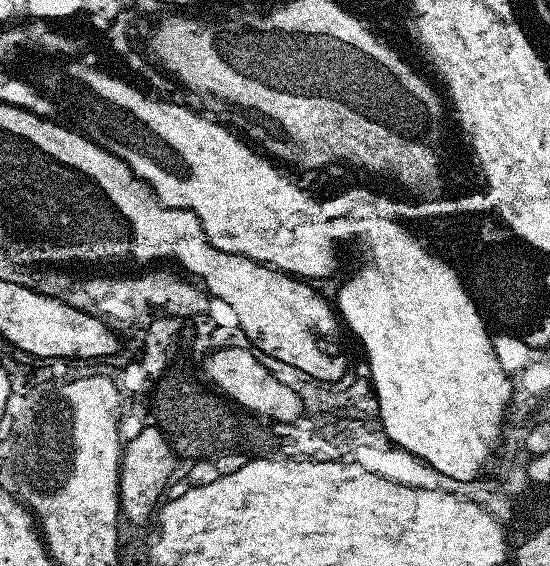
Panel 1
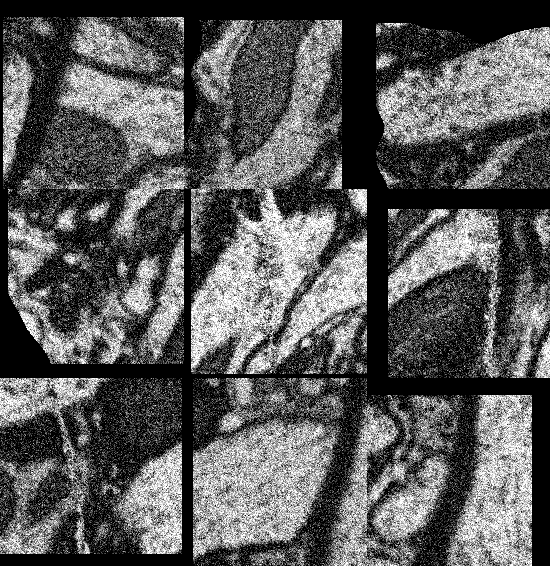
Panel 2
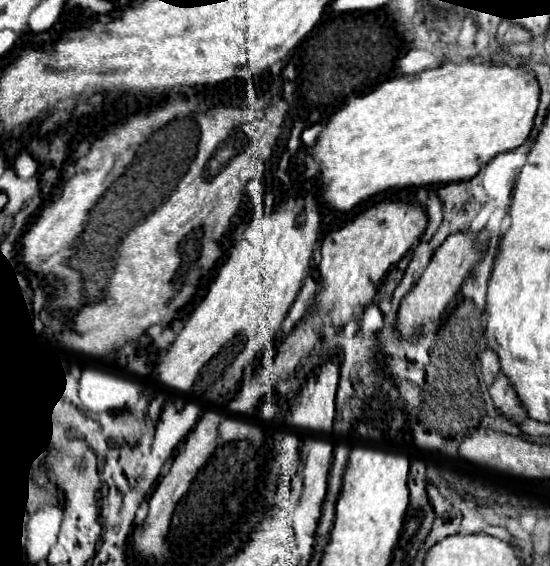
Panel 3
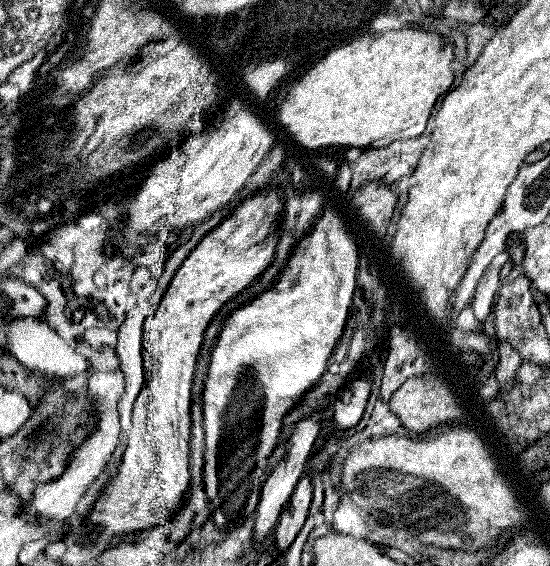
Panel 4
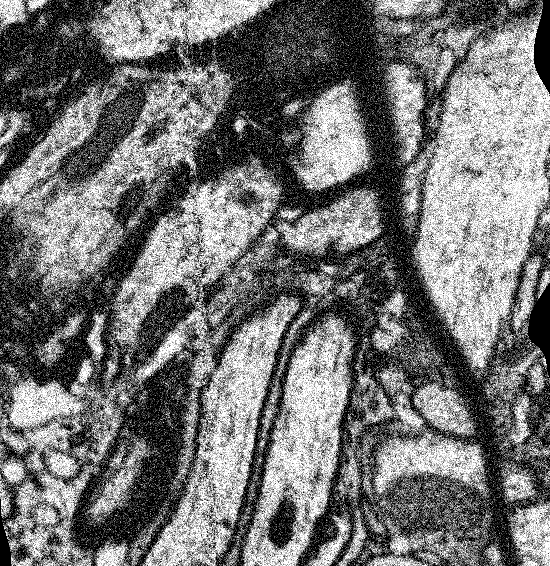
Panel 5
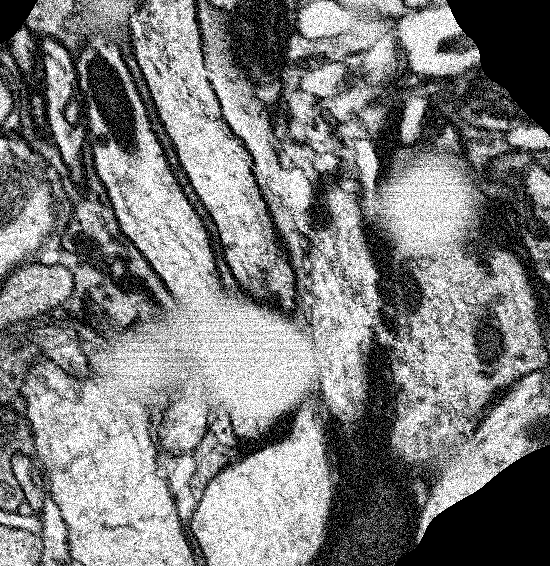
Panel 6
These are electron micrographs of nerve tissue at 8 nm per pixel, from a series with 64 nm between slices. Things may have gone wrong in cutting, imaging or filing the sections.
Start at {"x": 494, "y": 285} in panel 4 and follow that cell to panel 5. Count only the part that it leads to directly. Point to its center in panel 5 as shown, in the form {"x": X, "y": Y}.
{"x": 524, "y": 303}

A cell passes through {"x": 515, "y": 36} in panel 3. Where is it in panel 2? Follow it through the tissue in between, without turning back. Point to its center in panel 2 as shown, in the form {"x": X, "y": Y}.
{"x": 310, "y": 384}

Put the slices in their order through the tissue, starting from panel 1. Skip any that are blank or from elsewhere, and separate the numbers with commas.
1, 2, 3, 5, 6, 4

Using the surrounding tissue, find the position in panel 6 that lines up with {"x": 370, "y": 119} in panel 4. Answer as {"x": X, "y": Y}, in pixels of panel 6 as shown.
{"x": 241, "y": 504}

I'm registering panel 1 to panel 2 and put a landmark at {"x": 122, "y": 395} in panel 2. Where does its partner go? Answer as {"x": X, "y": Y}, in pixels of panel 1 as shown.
{"x": 526, "y": 264}

